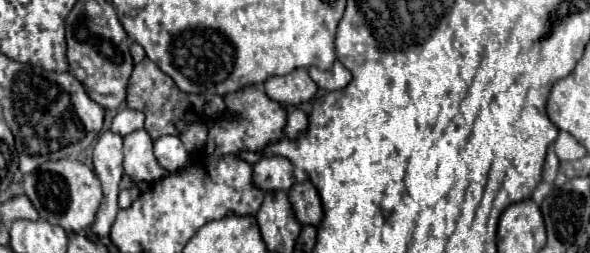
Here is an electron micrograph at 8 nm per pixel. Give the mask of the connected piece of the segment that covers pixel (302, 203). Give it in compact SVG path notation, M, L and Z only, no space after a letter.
M308 179L304 183L296 183L288 191L288 199L290 199L290 205L292 205L296 219L302 225L314 225L314 227L320 225L320 221L324 217L322 201L320 201L316 187Z

